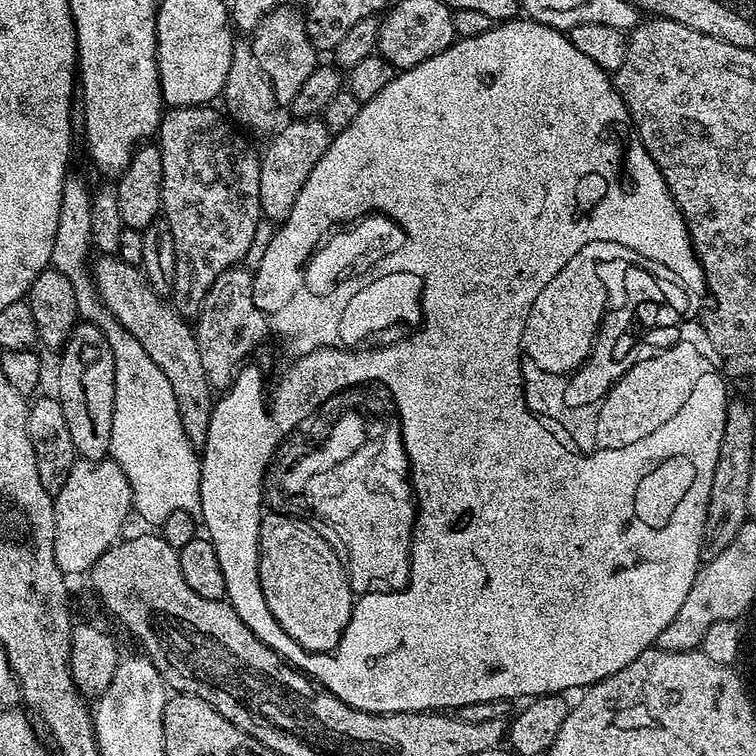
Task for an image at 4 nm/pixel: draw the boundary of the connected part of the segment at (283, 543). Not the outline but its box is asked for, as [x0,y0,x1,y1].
[260,510,354,652]

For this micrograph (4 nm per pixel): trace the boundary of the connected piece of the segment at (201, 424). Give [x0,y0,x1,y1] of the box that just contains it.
[90,255,214,450]

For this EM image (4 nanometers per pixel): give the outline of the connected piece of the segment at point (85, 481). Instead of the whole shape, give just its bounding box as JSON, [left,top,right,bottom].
[53,458,133,573]

